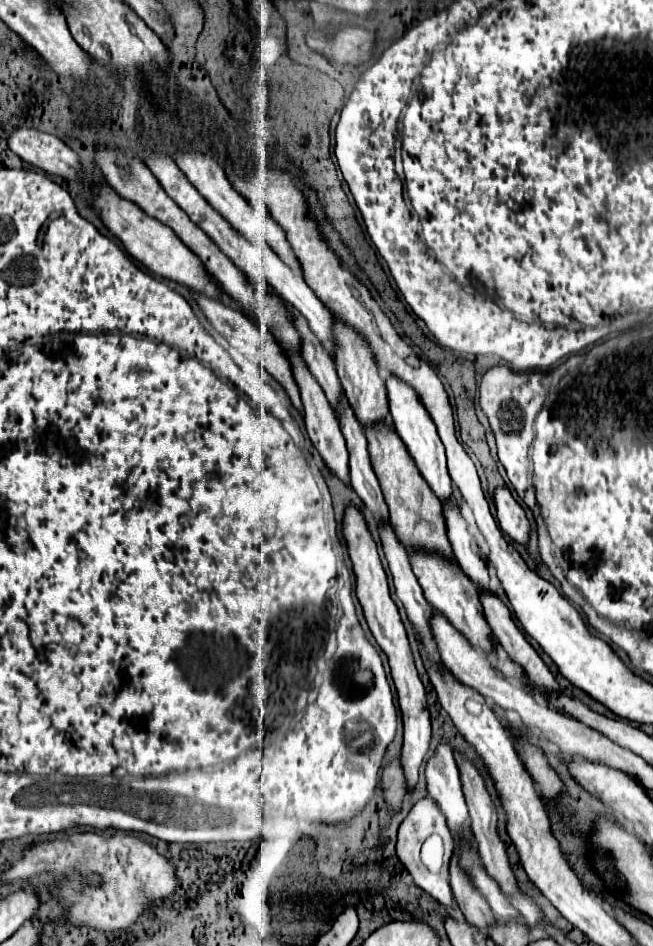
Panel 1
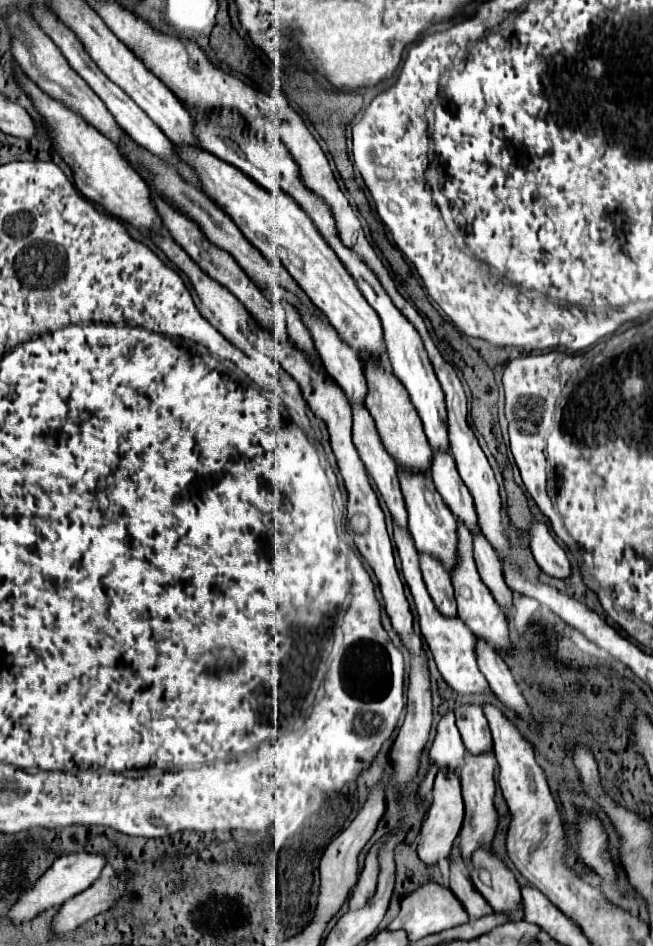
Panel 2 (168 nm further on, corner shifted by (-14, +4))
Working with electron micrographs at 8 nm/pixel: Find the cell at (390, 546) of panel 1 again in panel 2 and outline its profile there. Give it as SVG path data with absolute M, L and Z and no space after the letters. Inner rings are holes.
M352 406L352 414L354 414L354 426L352 426L352 436L354 436L354 446L360 454L360 460L364 462L368 474L372 476L372 480L376 482L390 514L392 514L392 520L396 526L400 528L408 528L408 510L406 510L406 504L404 504L404 496L402 496L402 490L400 490L400 480L398 480L398 470L394 466L394 460L386 454L386 450L382 450L382 444L378 442L378 432L374 432L374 420L370 418L368 410L362 406L362 410L358 410L358 406Z

